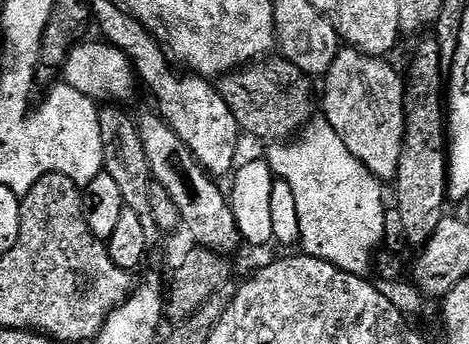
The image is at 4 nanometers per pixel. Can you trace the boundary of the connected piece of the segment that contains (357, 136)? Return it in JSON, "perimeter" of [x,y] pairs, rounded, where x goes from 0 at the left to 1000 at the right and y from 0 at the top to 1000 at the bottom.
{"perimeter":[[[727,137],[719,151],[712,180],[699,195],[687,224],[691,241],[691,326],[689,346],[712,366],[721,401],[738,413],[738,436],[789,494],[804,523],[812,529],[842,526],[849,506],[849,483],[857,459],[857,424],[861,422],[861,247],[864,224],[853,221],[827,189],[825,172],[806,163],[785,163],[778,151],[765,151],[761,140]]]}

